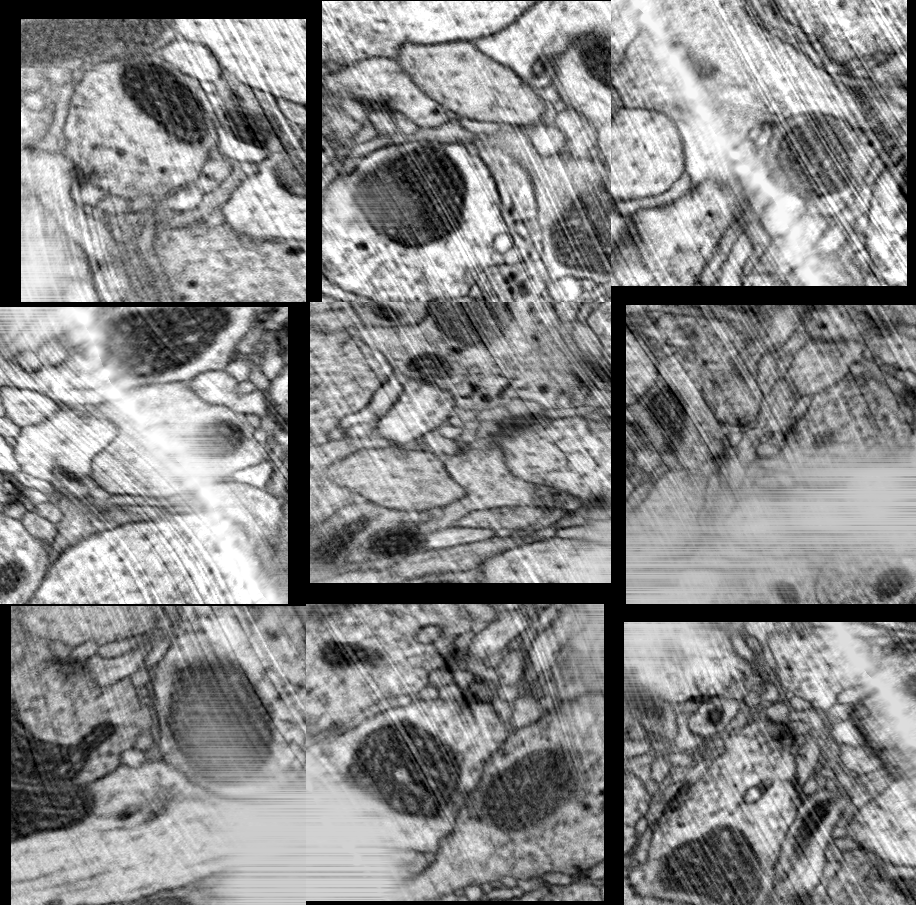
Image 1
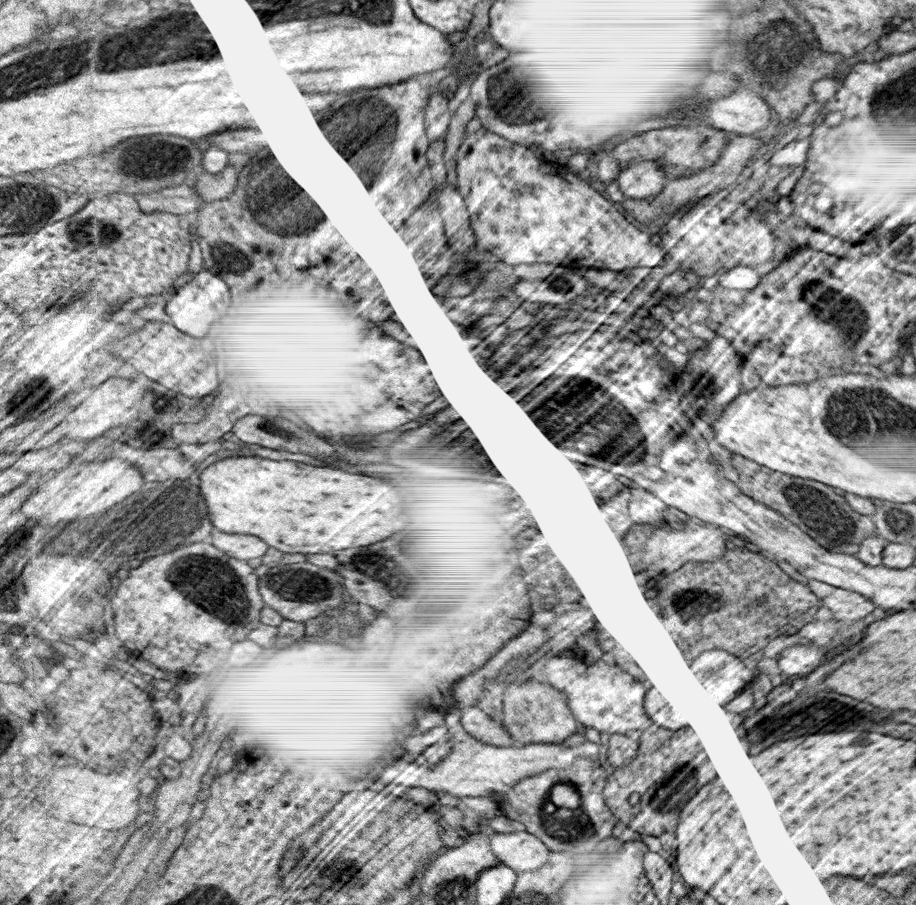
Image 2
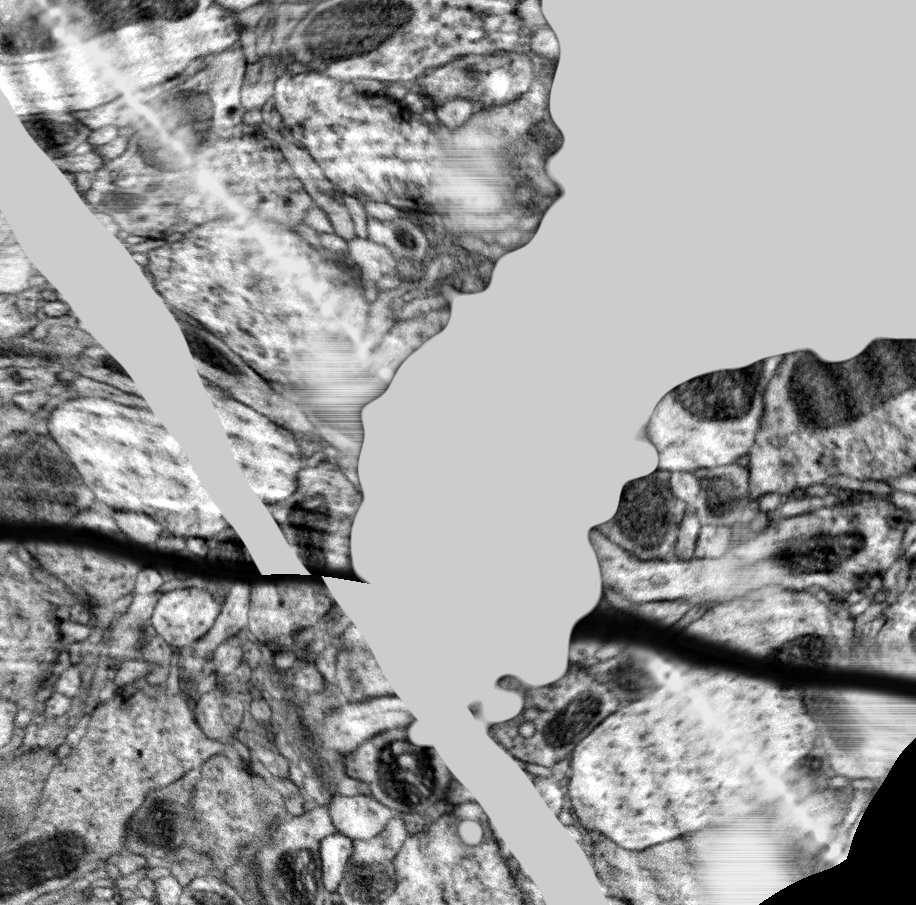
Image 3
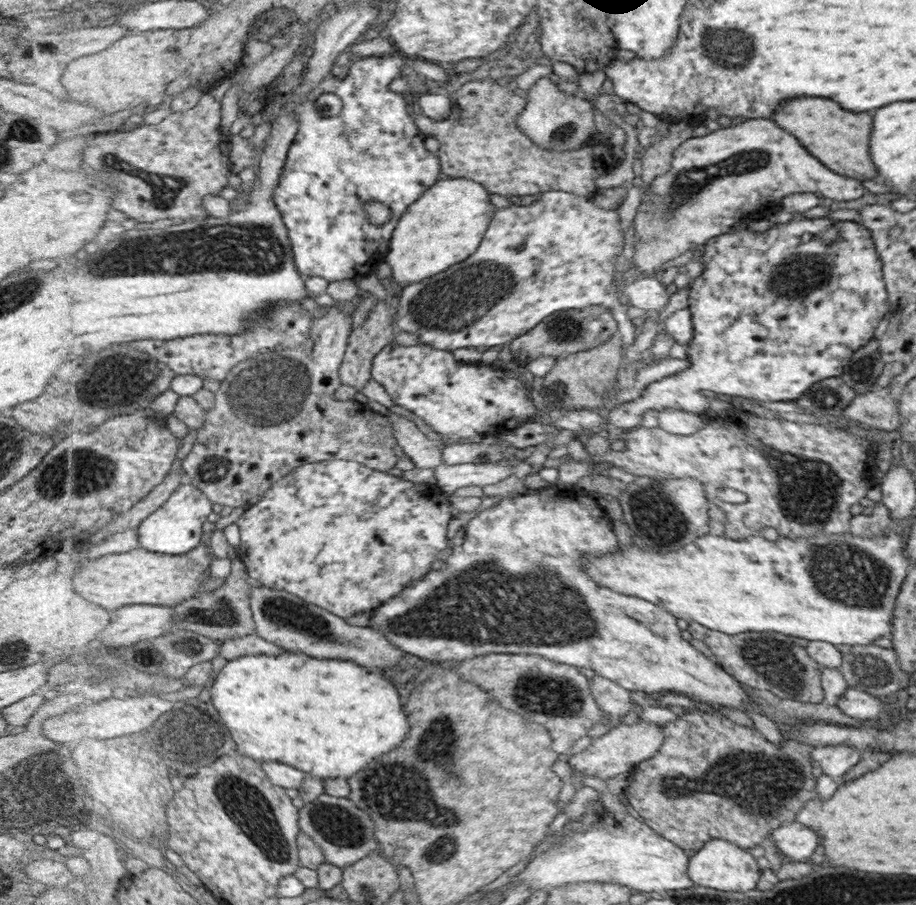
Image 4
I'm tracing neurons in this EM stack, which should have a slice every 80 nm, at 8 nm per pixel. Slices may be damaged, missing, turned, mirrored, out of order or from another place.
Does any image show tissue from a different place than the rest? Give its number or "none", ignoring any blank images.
none

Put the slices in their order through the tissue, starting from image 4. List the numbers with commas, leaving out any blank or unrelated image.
4, 3, 2, 1

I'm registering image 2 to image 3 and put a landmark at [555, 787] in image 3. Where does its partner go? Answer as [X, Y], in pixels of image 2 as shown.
[667, 856]

